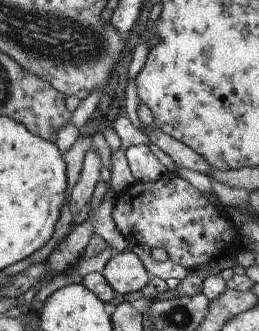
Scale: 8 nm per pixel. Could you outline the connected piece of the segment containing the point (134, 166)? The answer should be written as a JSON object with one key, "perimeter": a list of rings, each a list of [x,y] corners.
{"perimeter":[[[144,144],[128,146],[123,154],[132,177],[138,183],[149,184],[158,181],[158,178],[166,173],[166,168]]]}

